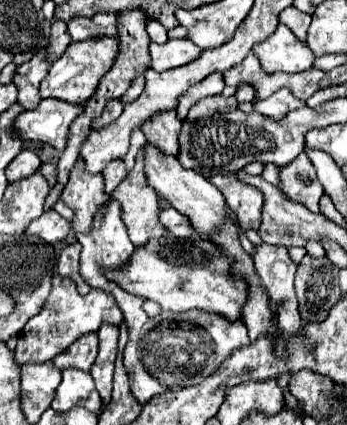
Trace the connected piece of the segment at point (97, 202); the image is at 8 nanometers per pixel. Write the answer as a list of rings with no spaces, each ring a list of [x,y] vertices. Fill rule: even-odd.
[[[79,159],[71,169],[69,183],[63,189],[61,201],[73,209],[73,231],[89,233],[93,229],[95,217],[101,207],[107,205],[111,197],[103,191],[103,175],[91,175],[85,171]]]

